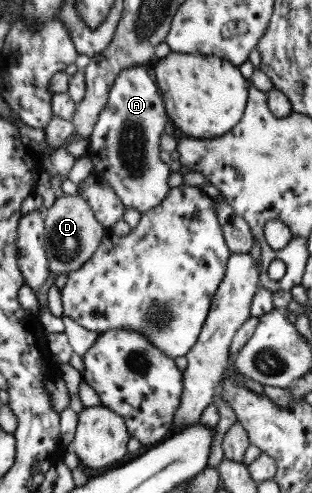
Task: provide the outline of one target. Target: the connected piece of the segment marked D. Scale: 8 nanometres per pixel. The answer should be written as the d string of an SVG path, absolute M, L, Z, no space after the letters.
M63 194L45 210L44 249L48 269L51 272L68 273L79 268L95 252L106 231L91 213L91 209L79 194Z

